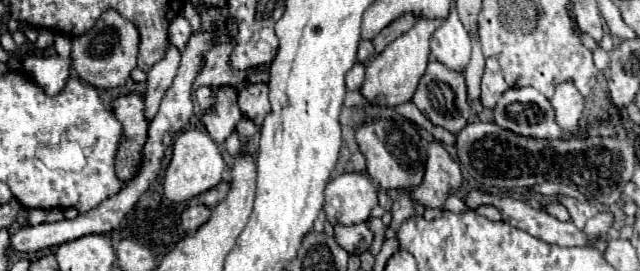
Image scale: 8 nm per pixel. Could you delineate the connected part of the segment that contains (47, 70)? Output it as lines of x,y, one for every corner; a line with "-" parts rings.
58,34
54,38
54,48
56,48
56,52
52,56
44,58
44,56
30,54
24,60
24,70
34,80
38,80
38,86
50,96
58,94
64,88
64,84
68,82
68,74
72,68
72,56
70,56
72,40

